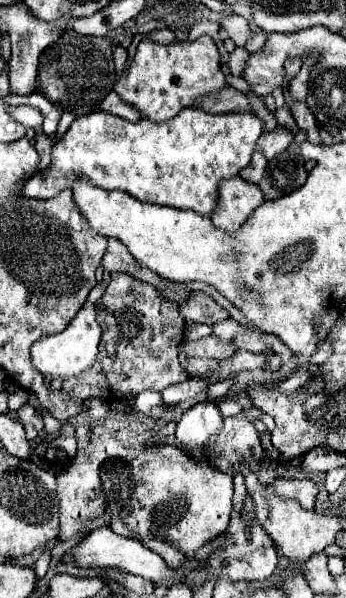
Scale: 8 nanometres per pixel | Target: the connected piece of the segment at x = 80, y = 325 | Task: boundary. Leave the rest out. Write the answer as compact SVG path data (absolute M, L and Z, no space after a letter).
M86 301L82 305L82 309L78 311L78 315L72 319L72 323L56 335L48 335L38 339L32 345L32 365L44 375L44 377L60 377L60 379L68 379L68 377L76 377L80 375L84 369L88 369L98 355L98 343L100 343L100 325L96 323L96 309L94 309L96 301Z

